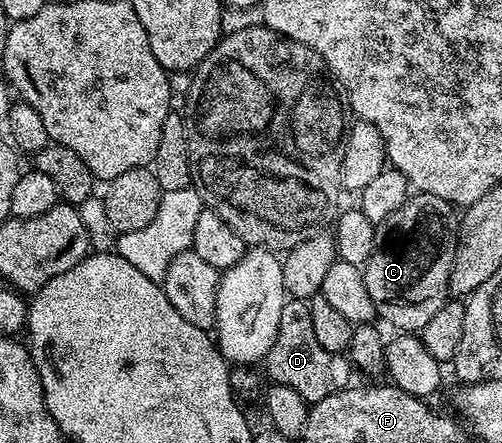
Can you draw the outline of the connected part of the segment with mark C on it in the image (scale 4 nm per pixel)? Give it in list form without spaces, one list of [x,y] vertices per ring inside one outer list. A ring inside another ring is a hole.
[[[414,193],[392,217],[377,224],[376,245],[362,267],[362,276],[379,320],[391,323],[402,333],[420,333],[451,298],[450,274],[458,244],[458,220],[454,204],[432,193]]]

